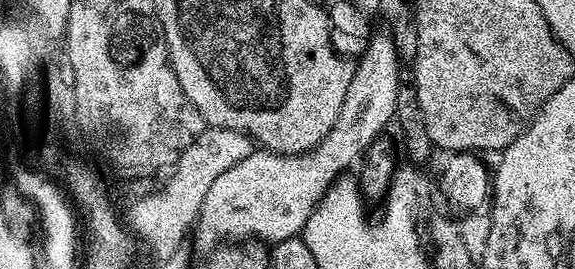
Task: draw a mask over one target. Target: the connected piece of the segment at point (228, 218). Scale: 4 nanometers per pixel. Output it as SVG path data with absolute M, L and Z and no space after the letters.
M373 34L367 49L358 56L350 89L346 89L342 109L330 133L326 133L318 146L301 155L279 155L276 151L256 149L246 161L238 161L234 169L226 169L210 185L200 206L194 224L197 245L212 253L225 241L265 239L268 245L275 245L297 238L331 183L345 174L364 150L363 155L373 146L371 143L383 133L387 123L393 122L401 82L400 55L395 41L388 35Z

